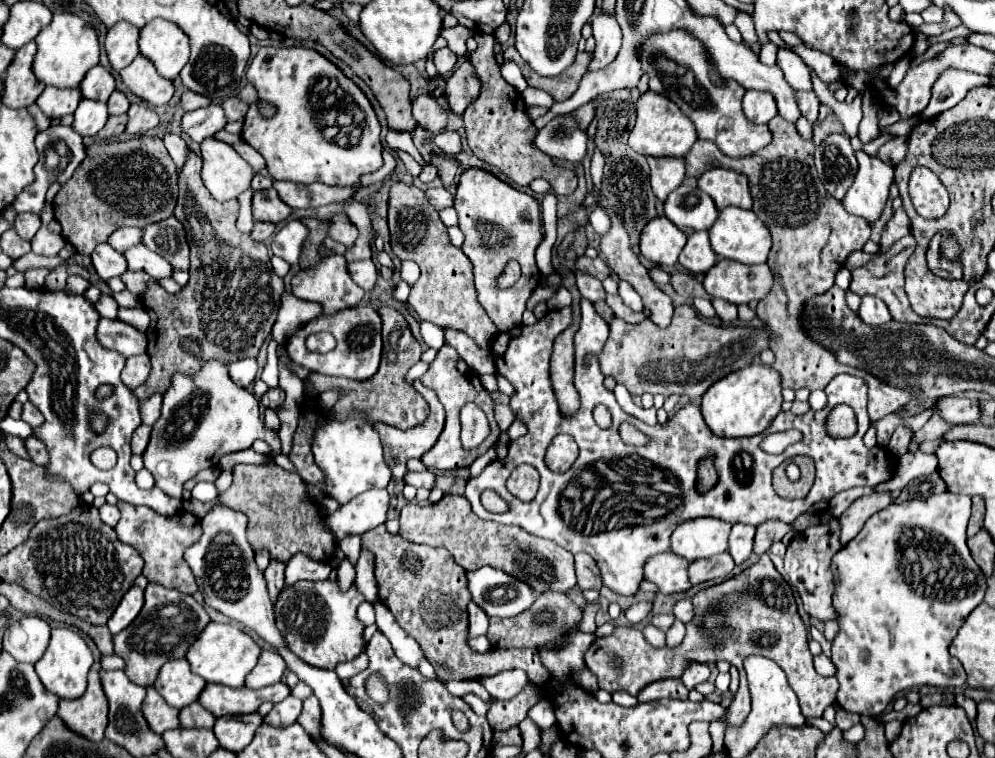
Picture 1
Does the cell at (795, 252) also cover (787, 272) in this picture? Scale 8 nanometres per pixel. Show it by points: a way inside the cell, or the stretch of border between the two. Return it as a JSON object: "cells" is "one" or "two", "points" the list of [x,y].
{"cells":"one","points":[[789,261]]}

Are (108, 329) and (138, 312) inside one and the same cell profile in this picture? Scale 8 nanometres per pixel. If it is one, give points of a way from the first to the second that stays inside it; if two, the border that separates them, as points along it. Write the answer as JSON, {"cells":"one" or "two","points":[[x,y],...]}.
{"cells":"two","points":[[117,318],[120,319],[120,321],[124,321],[124,323],[128,323],[134,326],[136,329],[145,332]]}

